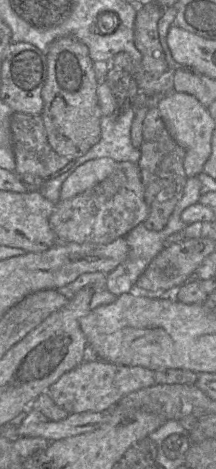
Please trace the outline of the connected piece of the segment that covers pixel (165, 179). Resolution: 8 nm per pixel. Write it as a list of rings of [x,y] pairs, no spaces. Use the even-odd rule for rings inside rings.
[[[157,107],[148,110],[143,123],[143,141],[138,167],[144,188],[144,199],[148,209],[144,225],[152,231],[165,228],[169,218],[181,200],[188,177],[184,170],[184,149],[172,138]]]

